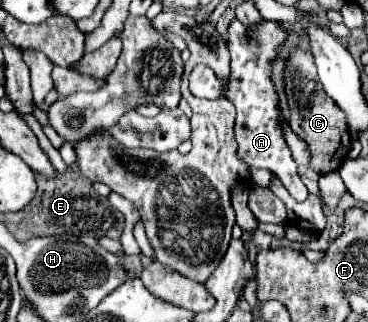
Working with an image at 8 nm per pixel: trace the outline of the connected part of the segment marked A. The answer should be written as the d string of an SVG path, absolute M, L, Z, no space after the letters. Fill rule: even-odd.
M238 19L230 23L230 39L228 47L232 53L232 73L230 73L230 85L224 87L222 81L213 75L211 69L203 69L203 65L197 65L189 76L189 90L194 97L202 99L216 99L222 93L234 101L238 117L236 117L236 141L238 141L238 157L246 161L250 167L262 167L276 173L276 177L282 181L282 185L290 191L290 195L296 201L304 201L308 197L308 189L302 183L296 161L292 159L292 151L288 149L282 129L278 123L278 95L274 91L274 83L270 79L272 75L272 61L276 57L276 49L286 39L286 31L274 23L264 21L252 31L242 25Z

